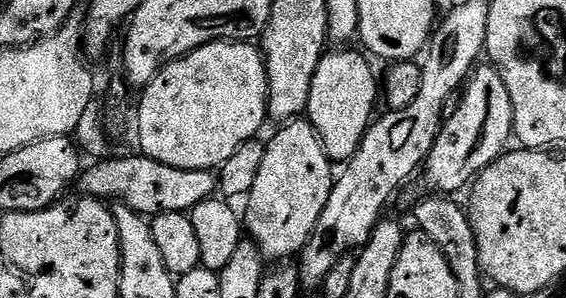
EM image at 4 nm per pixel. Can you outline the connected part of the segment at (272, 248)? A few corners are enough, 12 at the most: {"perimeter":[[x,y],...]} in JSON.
{"perimeter":[[307,119],[264,146],[242,221],[269,262],[295,258],[334,180]]}

